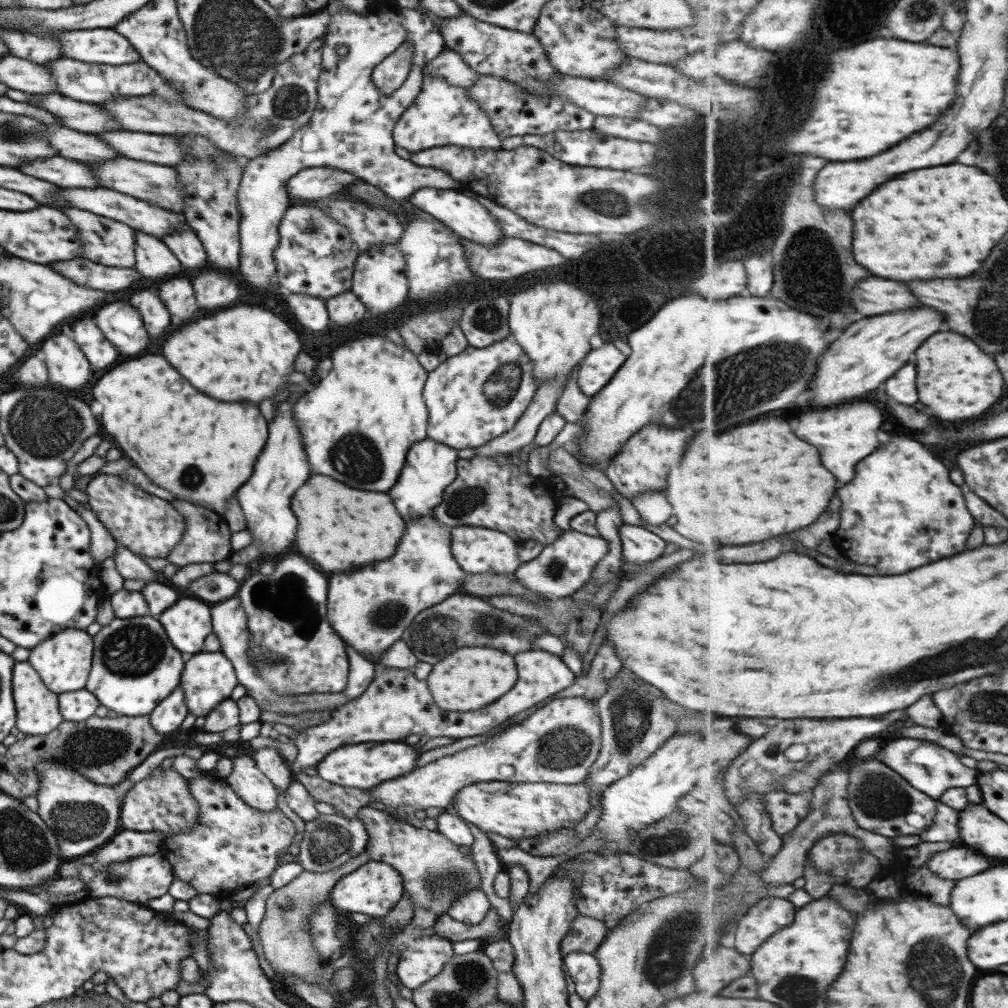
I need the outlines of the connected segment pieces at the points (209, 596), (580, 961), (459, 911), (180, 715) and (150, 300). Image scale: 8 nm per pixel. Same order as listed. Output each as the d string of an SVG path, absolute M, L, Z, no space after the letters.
M213 571L201 578L197 582L187 586L187 592L195 594L201 600L207 600L209 604L221 602L227 598L237 595L241 581L235 581L227 573Z
M581 951L569 952L562 962L574 982L574 992L586 1002L599 988L599 963L592 954Z
M477 887L462 892L457 898L454 898L445 914L463 924L474 925L479 924L479 921L485 918L489 907L486 894L480 887Z
M177 685L168 695L148 714L153 730L163 736L177 729L188 714L181 685Z
M139 290L129 300L129 304L137 308L149 336L161 336L169 328L169 314L159 299L153 290Z

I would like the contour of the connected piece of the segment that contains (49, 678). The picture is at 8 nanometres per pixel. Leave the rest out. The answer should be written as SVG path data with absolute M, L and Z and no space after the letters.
M60 630L29 650L26 662L43 680L43 684L56 695L81 690L89 675L93 646L91 636L84 630Z

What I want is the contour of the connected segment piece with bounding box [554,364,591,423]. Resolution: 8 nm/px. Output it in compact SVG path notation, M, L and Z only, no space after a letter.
M578 364L575 365L563 384L554 412L561 415L565 423L579 423L584 416L590 396L585 396L576 384Z

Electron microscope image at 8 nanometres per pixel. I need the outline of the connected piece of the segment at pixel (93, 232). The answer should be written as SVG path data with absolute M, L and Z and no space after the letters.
M59 208L59 212L63 212L71 224L77 228L77 242L81 244L81 256L103 264L103 266L117 266L117 268L131 268L133 266L133 230L125 224L95 216L91 212L83 212L83 210L75 210L75 208Z

